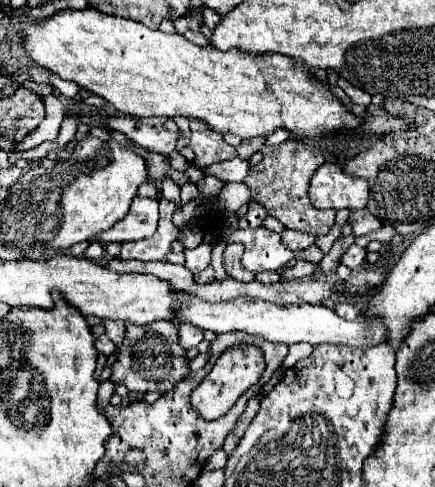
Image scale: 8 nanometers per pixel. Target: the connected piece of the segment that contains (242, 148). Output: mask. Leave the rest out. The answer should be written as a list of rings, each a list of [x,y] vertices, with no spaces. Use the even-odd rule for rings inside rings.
[[[256,137],[254,141],[242,141],[242,143],[236,147],[238,157],[244,159],[244,161],[248,161],[256,151],[260,151],[260,147],[264,145],[264,141],[266,141],[266,139],[262,139],[262,137]]]

